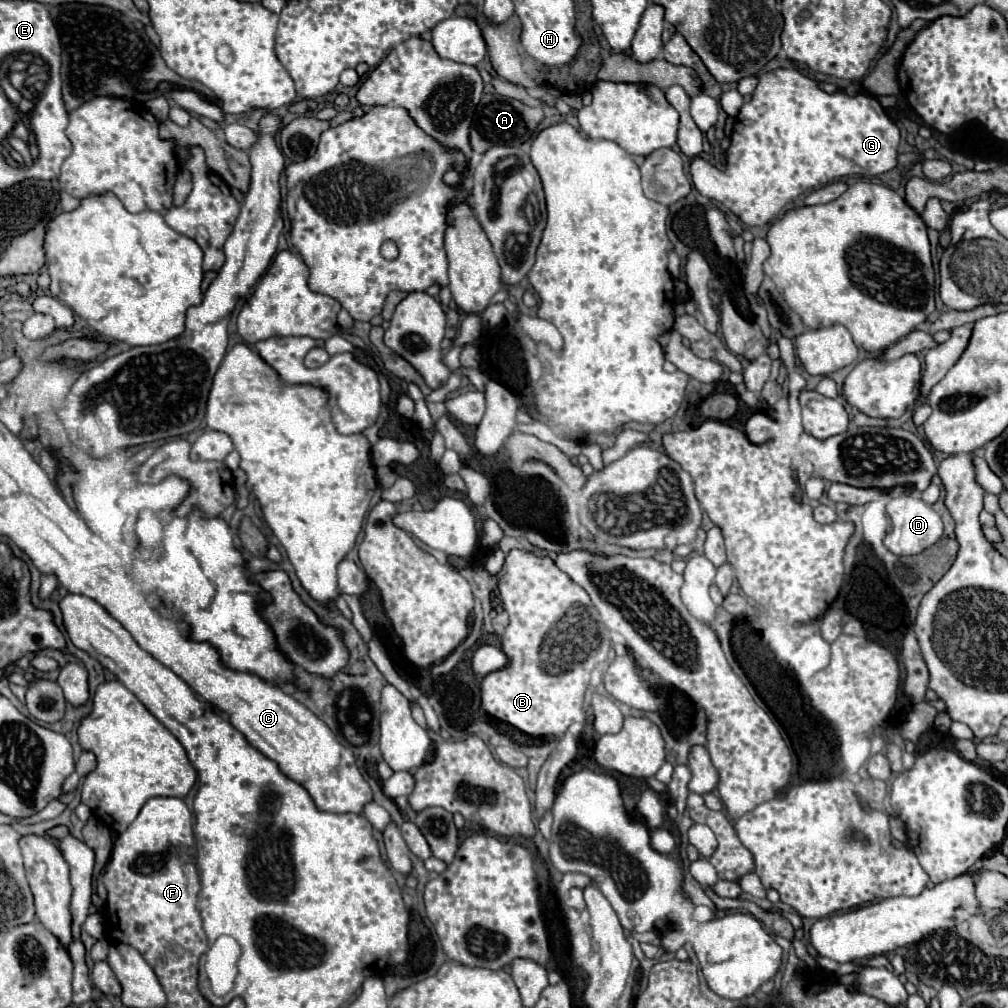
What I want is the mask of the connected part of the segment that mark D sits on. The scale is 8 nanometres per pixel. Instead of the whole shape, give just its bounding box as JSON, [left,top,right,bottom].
[885,494,943,556]

